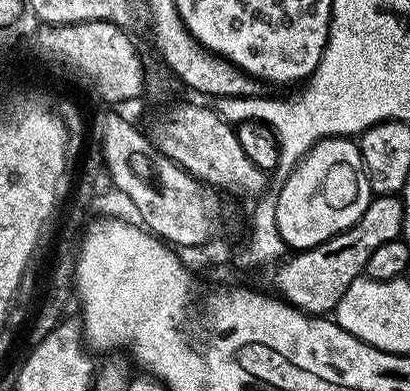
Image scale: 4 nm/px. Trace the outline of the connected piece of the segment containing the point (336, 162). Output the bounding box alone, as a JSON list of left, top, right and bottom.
[277,137,371,250]

